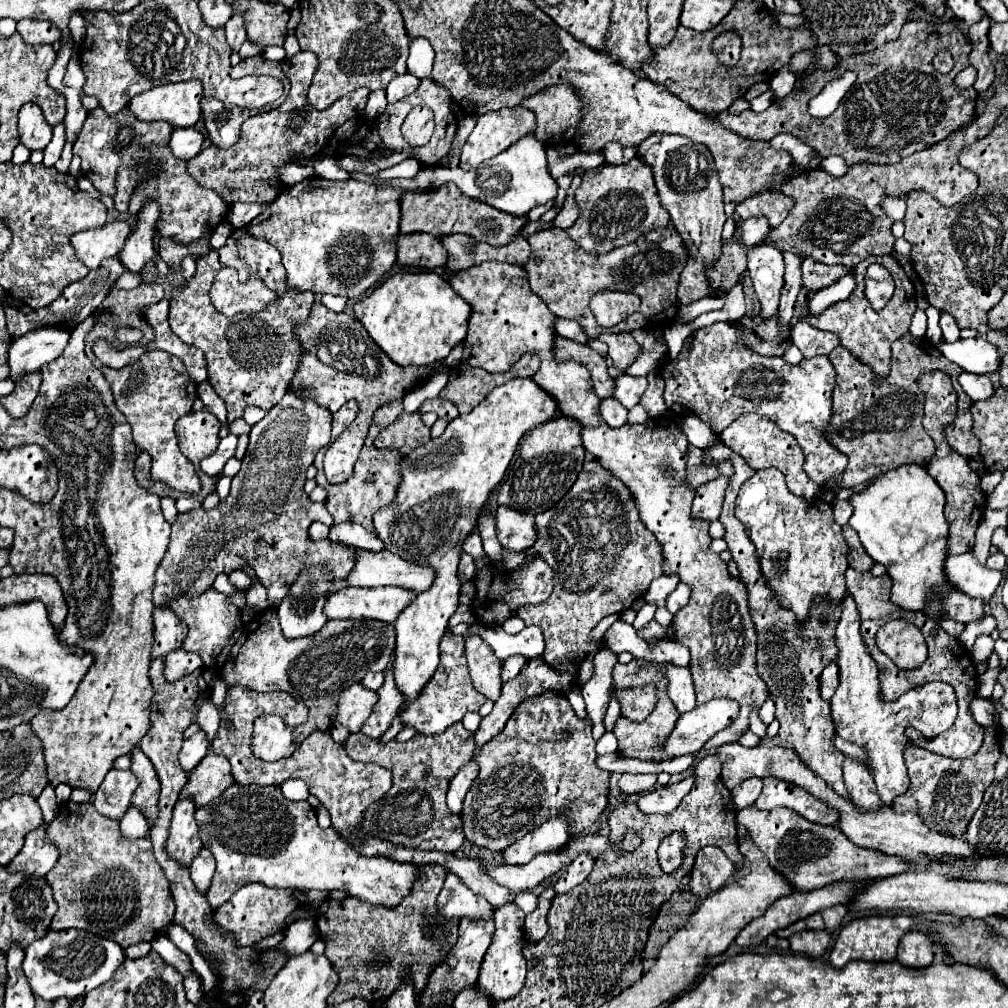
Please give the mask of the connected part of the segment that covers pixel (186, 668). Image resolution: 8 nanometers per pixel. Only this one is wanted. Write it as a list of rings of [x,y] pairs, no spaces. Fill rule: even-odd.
[[[177,649],[165,657],[165,679],[177,681],[199,667],[203,667],[203,661],[197,653],[187,653],[183,649]]]

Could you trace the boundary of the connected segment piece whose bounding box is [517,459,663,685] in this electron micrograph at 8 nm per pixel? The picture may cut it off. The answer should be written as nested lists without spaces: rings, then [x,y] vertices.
[[[595,459],[583,465],[577,481],[555,507],[535,517],[535,527],[537,541],[533,543],[533,553],[541,553],[541,557],[553,567],[555,593],[551,593],[551,597],[541,605],[521,607],[517,611],[517,617],[521,617],[527,625],[541,627],[545,635],[543,657],[551,669],[555,669],[559,675],[569,673],[573,677],[573,683],[583,685],[593,675],[591,657],[595,657],[605,647],[603,641],[591,641],[591,631],[603,617],[629,609],[633,601],[649,589],[651,581],[663,575],[661,551],[657,549],[657,539],[653,533],[649,533],[649,529],[645,529],[641,523],[629,489],[625,489],[625,485],[621,485],[609,471],[601,469],[599,461]]]

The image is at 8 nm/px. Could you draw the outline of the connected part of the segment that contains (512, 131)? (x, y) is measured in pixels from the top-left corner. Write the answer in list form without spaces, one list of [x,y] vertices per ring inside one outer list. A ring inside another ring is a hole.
[[[513,107],[513,109],[499,109],[499,111],[487,111],[479,115],[477,125],[473,133],[469,135],[467,143],[461,149],[461,169],[477,169],[483,161],[499,155],[507,147],[511,147],[515,141],[519,141],[525,133],[535,131],[535,117],[525,107]]]

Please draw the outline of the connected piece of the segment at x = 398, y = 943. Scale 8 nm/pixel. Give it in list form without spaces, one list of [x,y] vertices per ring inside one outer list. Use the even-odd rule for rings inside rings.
[[[419,865],[419,877],[413,883],[413,889],[397,907],[371,905],[355,897],[347,897],[343,901],[329,899],[321,905],[317,913],[319,937],[327,945],[325,957],[339,975],[333,995],[327,999],[329,1005],[337,1005],[353,997],[361,997],[365,1001],[387,999],[389,993],[401,987],[401,977],[405,973],[411,975],[415,997],[425,991],[431,971],[443,963],[459,935],[459,919],[445,919],[437,909],[437,893],[443,887],[445,875],[447,869],[443,865]],[[375,947],[389,949],[389,965],[383,965],[377,973],[369,973],[369,969],[361,969],[361,961],[365,961],[365,957],[369,957],[369,949]]]

